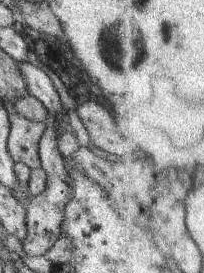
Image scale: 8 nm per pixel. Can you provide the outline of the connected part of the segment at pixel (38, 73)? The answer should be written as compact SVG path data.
M25 61L17 62L17 67L25 79L25 87L27 87L28 93L41 100L50 117L61 117L64 112L67 112L63 101L57 95L57 89L55 89L51 77L43 69Z

